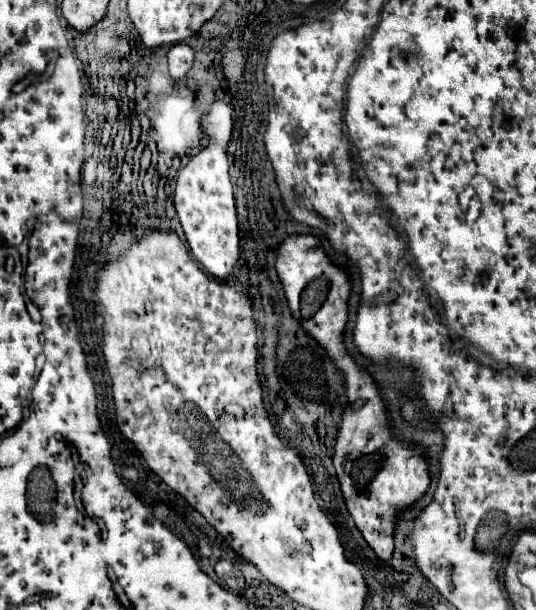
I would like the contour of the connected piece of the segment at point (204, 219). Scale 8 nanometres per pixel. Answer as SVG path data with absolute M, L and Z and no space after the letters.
M214 97L210 109L202 115L200 129L208 143L180 171L174 191L174 207L180 217L190 253L196 257L196 261L210 275L228 279L240 258L239 222L236 219L234 192L229 175L230 163L226 157L226 147L232 135L232 105L220 97Z

